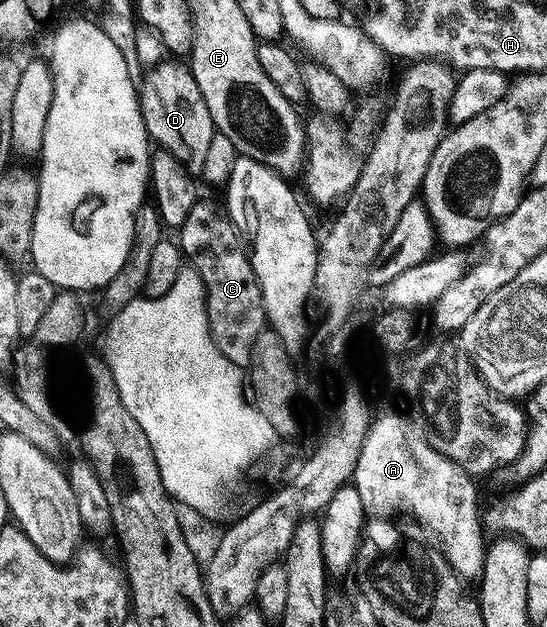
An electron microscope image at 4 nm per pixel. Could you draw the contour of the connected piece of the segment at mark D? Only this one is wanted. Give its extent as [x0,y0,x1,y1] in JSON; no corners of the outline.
[137,60,217,176]

